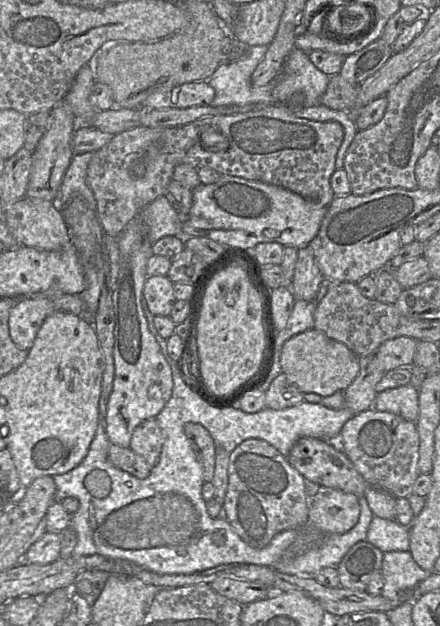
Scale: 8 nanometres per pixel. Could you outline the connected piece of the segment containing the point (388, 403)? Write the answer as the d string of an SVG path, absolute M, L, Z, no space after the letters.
M411 383L387 389L377 394L373 408L416 422L419 417L419 391Z

